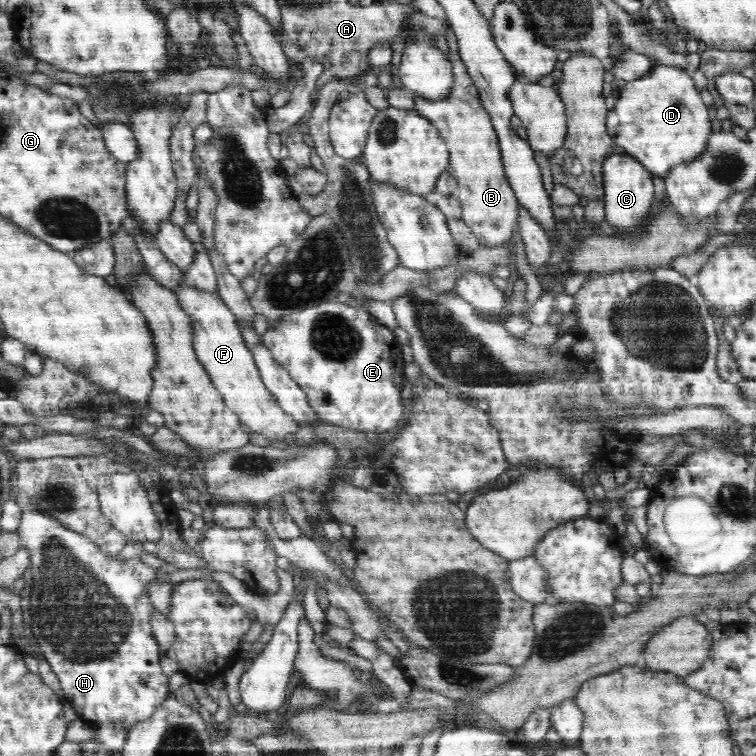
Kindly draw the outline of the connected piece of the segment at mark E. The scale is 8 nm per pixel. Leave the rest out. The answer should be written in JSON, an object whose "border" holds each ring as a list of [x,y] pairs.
{"border":[[[339,301],[310,304],[306,309],[296,309],[286,314],[262,335],[263,345],[270,349],[279,362],[306,393],[312,410],[324,423],[352,430],[386,433],[395,430],[406,416],[401,401],[401,392],[406,382],[404,358],[397,333],[377,323],[375,318],[362,308]]]}

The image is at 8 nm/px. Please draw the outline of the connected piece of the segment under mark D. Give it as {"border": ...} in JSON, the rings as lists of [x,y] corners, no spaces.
{"border":[[[655,62],[648,74],[628,81],[605,119],[608,135],[618,148],[642,163],[653,176],[665,178],[673,166],[700,156],[713,131],[708,108],[690,74]]]}

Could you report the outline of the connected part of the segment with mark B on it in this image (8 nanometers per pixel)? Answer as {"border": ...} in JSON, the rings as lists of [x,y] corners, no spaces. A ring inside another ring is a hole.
{"border":[[[449,24],[447,25],[448,29],[445,36],[449,48],[447,60],[452,63],[452,73],[454,74],[452,90],[450,90],[448,98],[444,98],[444,100],[427,100],[414,93],[416,112],[426,117],[427,120],[430,120],[430,122],[436,126],[441,138],[447,145],[447,149],[449,150],[449,167],[447,171],[457,179],[457,189],[455,190],[454,196],[461,203],[461,219],[472,229],[474,236],[480,241],[480,244],[486,246],[509,244],[512,233],[516,230],[518,210],[520,210],[521,206],[518,203],[513,188],[509,185],[508,179],[506,178],[505,169],[503,168],[501,160],[499,139],[492,125],[490,115],[488,111],[484,109],[480,101],[479,91],[469,76],[464,62],[461,60],[457,38],[451,31],[451,28],[449,28]]]}

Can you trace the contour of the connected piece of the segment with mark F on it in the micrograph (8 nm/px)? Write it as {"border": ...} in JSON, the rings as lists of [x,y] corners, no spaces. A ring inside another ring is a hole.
{"border":[[[186,280],[172,291],[182,310],[190,317],[195,355],[206,369],[226,406],[252,431],[260,433],[267,439],[283,440],[288,434],[295,433],[300,424],[280,408],[273,394],[265,387],[252,352],[244,345],[236,315],[228,305],[214,293],[190,287]]]}

